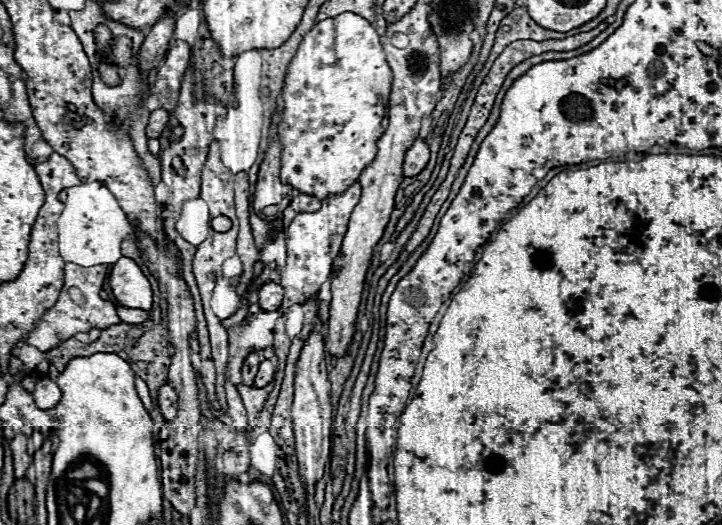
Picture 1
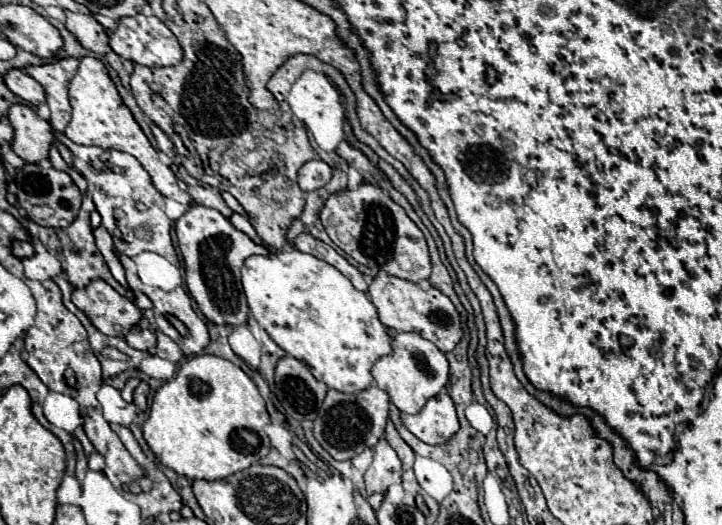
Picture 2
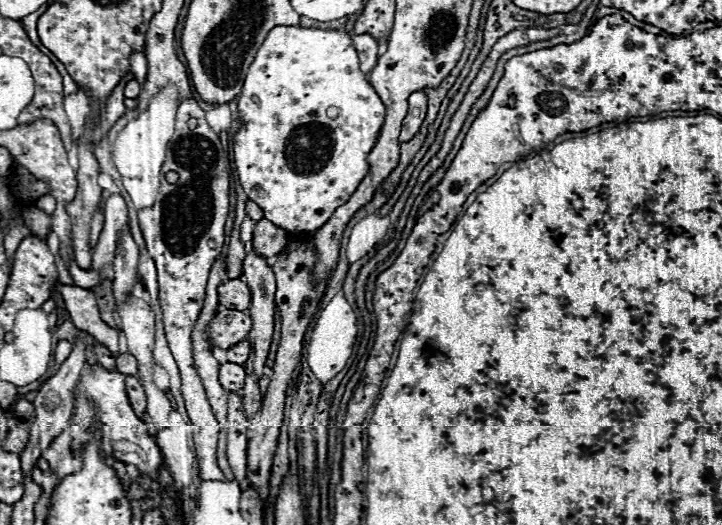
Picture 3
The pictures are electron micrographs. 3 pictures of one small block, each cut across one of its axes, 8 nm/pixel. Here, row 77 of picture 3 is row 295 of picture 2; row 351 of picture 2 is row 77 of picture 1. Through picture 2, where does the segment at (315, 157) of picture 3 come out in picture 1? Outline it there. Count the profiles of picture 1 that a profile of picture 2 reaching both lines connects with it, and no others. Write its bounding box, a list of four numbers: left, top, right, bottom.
[276,12,392,198]

